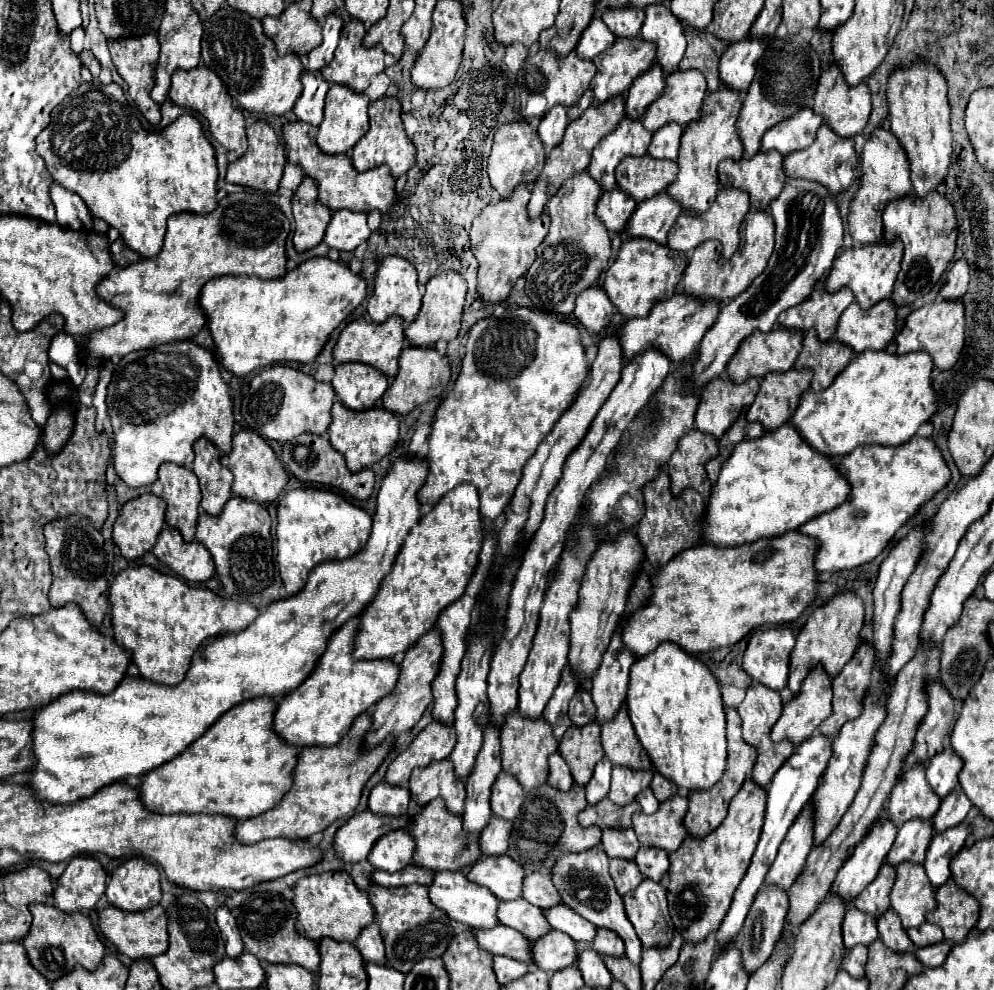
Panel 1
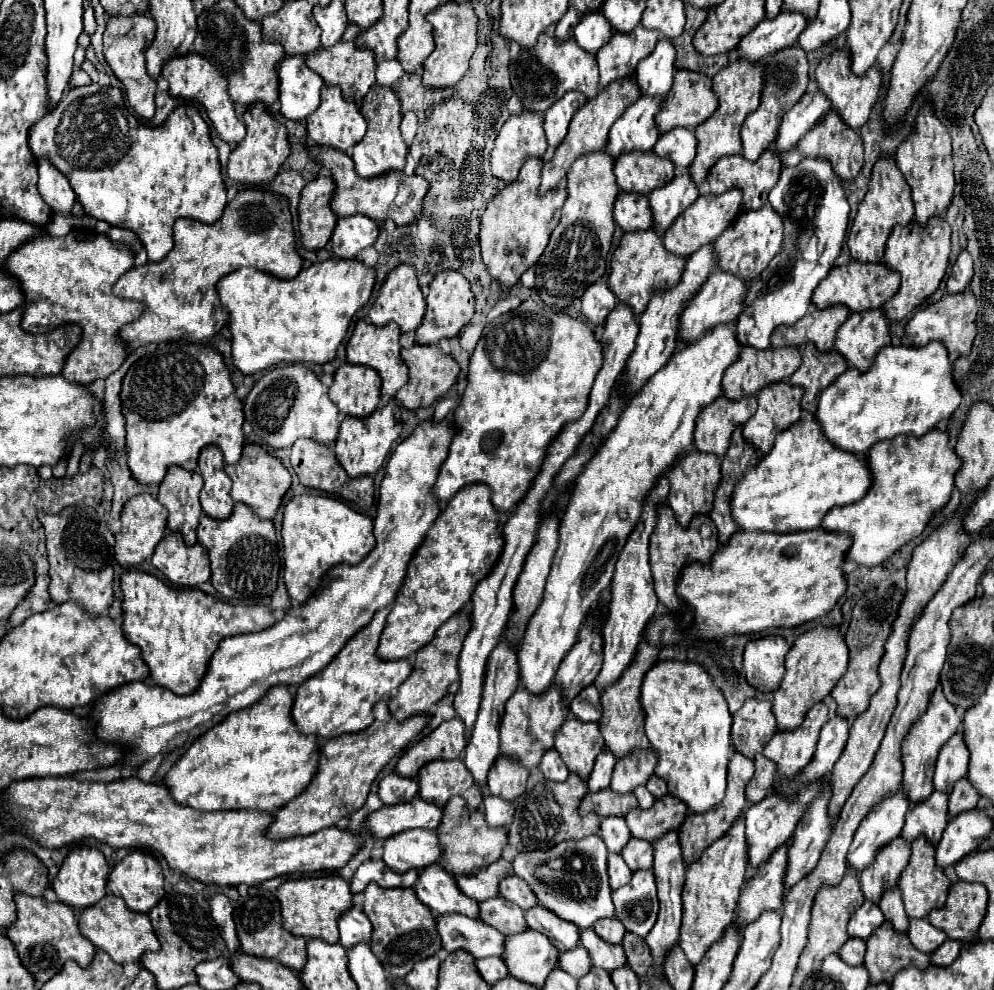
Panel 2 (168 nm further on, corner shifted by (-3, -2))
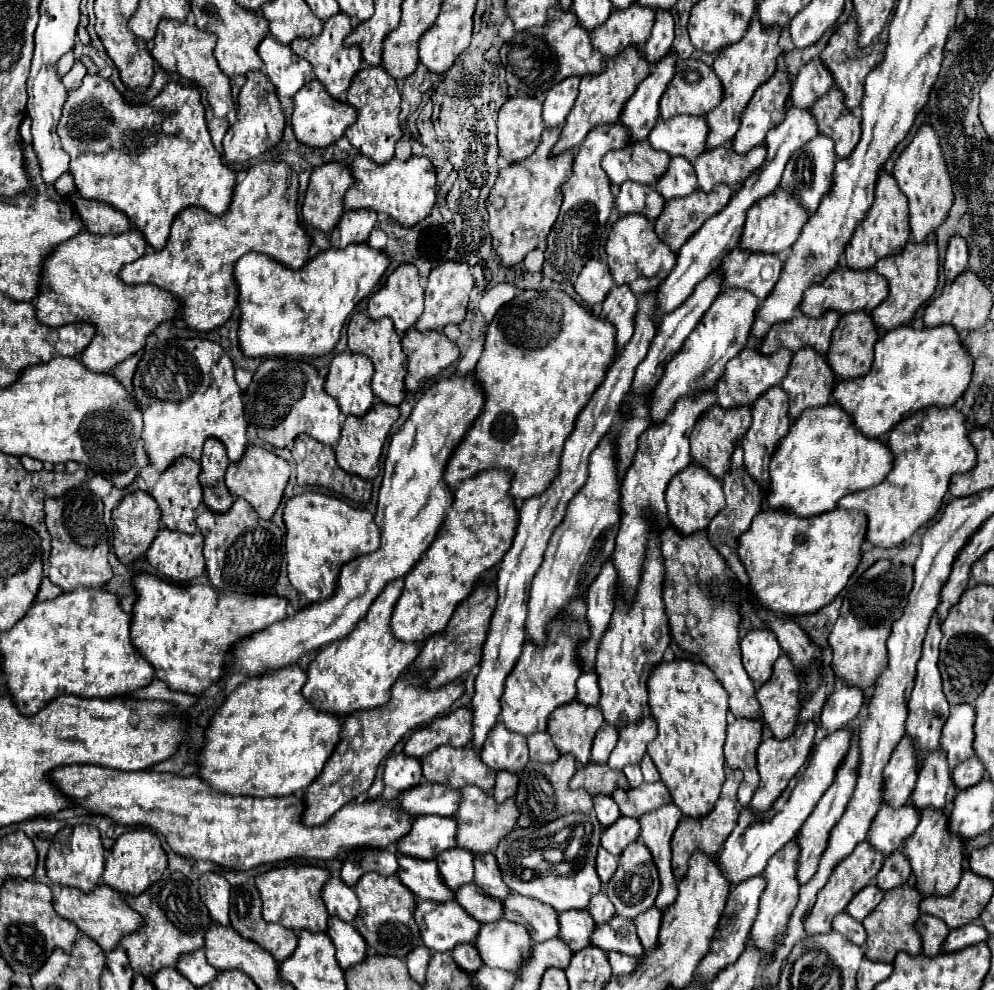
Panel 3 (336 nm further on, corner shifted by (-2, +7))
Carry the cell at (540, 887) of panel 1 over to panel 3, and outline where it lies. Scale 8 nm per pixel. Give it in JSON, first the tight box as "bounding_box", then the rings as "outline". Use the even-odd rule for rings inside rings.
{"bounding_box":[474,853,510,899],"outline":[[[492,853],[474,855],[474,883],[490,897],[504,899],[510,895],[510,889],[502,881],[502,873]]]}

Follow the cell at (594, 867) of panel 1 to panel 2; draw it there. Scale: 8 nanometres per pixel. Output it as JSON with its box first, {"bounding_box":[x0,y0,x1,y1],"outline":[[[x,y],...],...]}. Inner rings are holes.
{"bounding_box":[513,836,615,928],"outline":[[[601,836],[561,842],[545,852],[521,852],[513,860],[513,874],[527,880],[539,904],[553,910],[559,918],[589,928],[595,920],[615,918],[611,886],[607,876],[607,848]]]}

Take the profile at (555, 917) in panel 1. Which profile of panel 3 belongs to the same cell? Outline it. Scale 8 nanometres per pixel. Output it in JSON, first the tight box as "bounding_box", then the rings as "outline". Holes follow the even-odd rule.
{"bounding_box":[502,893,558,943],"outline":[[[516,893],[502,899],[502,907],[504,907],[504,919],[524,925],[530,931],[534,943],[558,935],[558,913],[552,907],[546,907],[536,899],[522,897]]]}

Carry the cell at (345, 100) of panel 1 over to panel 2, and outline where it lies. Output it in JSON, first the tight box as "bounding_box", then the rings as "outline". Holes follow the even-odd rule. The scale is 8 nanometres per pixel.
{"bounding_box":[307,86,367,150],"outline":[[[323,86],[321,106],[307,118],[309,140],[317,146],[349,150],[367,132],[367,124],[357,104],[343,100],[341,88]]]}

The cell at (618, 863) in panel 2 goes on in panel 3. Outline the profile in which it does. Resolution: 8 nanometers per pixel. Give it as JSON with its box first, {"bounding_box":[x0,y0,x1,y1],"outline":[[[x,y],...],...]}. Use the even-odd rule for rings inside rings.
{"bounding_box":[596,847,618,885],"outline":[[[602,847],[598,849],[598,855],[596,855],[596,871],[598,871],[598,877],[602,881],[602,885],[606,885],[610,881],[610,877],[614,875],[618,867],[618,857],[616,855],[610,855],[608,851],[604,851]]]}

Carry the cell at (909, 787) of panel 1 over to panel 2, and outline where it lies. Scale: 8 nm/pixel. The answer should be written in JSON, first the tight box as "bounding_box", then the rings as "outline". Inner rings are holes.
{"bounding_box":[903,688,961,806],"outline":[[[937,688],[935,696],[929,702],[927,712],[911,726],[907,740],[903,742],[903,792],[911,806],[927,800],[933,794],[933,770],[939,748],[959,730],[961,718],[955,712],[953,704],[947,704],[943,690]]]}

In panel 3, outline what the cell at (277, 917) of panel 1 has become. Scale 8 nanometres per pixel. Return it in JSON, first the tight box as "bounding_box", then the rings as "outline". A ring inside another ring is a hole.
{"bounding_box":[228,867,298,963],"outline":[[[256,867],[254,871],[234,871],[234,877],[228,875],[230,885],[232,885],[232,897],[230,897],[230,925],[232,929],[236,929],[242,937],[250,939],[250,941],[256,941],[260,947],[264,947],[274,959],[276,963],[288,959],[294,949],[296,949],[296,941],[298,937],[294,935],[292,929],[286,929],[282,925],[274,925],[274,923],[266,923],[262,919],[262,899],[256,891],[256,885],[254,885],[254,875],[256,873],[262,873],[266,867]]]}

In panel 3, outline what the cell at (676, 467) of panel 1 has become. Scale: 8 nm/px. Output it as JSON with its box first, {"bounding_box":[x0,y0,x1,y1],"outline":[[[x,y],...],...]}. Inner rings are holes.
{"bounding_box":[666,463,724,535],"outline":[[[692,463],[684,471],[680,471],[668,485],[666,489],[666,519],[670,521],[668,525],[680,531],[680,535],[692,535],[696,531],[706,531],[710,525],[710,519],[718,515],[724,507],[724,493],[722,493],[722,483],[714,479],[704,467],[698,467]]]}

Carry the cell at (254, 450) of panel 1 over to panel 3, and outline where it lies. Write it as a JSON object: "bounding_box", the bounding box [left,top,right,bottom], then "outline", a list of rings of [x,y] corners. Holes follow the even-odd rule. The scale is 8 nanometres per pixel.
{"bounding_box":[226,445,290,519],"outline":[[[250,445],[244,457],[238,463],[230,463],[226,471],[228,491],[234,497],[246,499],[252,505],[252,509],[260,515],[260,519],[272,519],[274,511],[282,501],[288,479],[290,479],[290,465],[282,457],[274,455],[272,451],[266,451],[264,447],[256,447],[256,445]]]}

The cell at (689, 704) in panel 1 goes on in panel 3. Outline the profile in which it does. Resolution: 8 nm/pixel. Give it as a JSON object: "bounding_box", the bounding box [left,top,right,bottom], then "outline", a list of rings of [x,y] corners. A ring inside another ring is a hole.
{"bounding_box":[648,661,728,817],"outline":[[[694,661],[660,663],[650,679],[650,711],[658,723],[658,737],[648,743],[662,783],[666,783],[672,801],[684,817],[704,817],[718,801],[724,783],[724,739],[728,695],[716,675],[704,665]]]}

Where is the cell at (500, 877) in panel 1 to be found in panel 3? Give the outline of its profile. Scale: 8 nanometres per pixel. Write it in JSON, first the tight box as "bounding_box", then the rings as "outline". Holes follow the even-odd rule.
{"bounding_box":[436,847,474,891],"outline":[[[454,847],[450,851],[442,851],[436,859],[438,863],[438,873],[442,875],[442,881],[456,891],[458,887],[472,883],[474,879],[474,863],[472,863],[472,853],[464,851],[460,847]]]}

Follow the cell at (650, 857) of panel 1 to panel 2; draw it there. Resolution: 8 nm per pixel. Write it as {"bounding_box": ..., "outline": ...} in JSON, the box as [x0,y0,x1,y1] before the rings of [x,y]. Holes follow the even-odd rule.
{"bounding_box":[623,840,653,872],"outline":[[[629,840],[629,844],[623,848],[623,860],[627,862],[627,866],[635,872],[639,868],[647,868],[651,870],[653,864],[653,846],[647,844],[647,840]]]}

